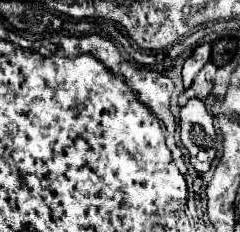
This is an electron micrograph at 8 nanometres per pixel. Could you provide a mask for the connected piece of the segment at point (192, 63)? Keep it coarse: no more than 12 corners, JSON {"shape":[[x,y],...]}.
{"shape":[[204,43],[184,61],[184,87],[210,61],[210,45]]}

